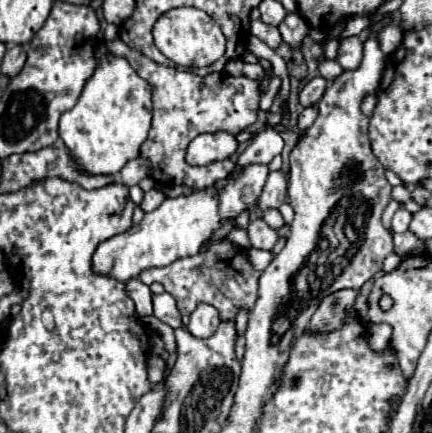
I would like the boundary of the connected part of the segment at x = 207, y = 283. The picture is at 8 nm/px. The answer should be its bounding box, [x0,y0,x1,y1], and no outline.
[140,239,260,323]

